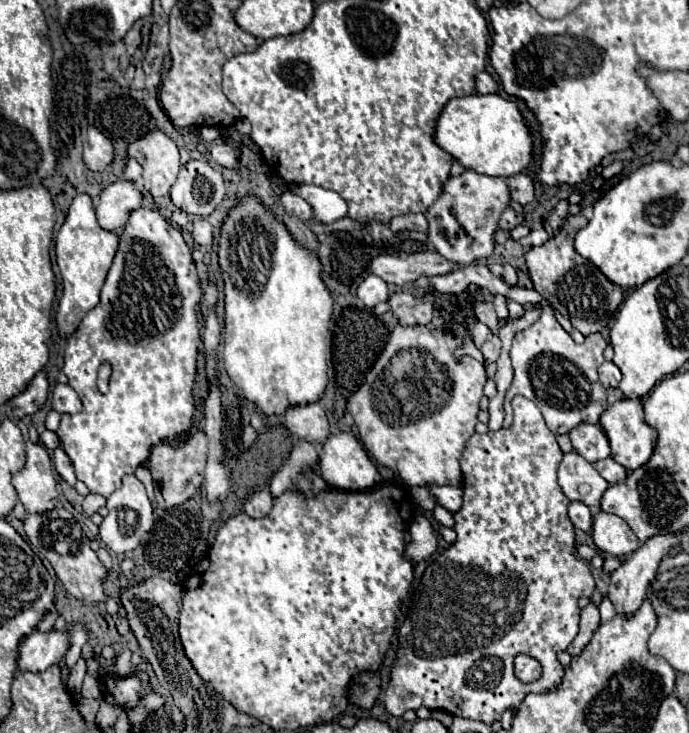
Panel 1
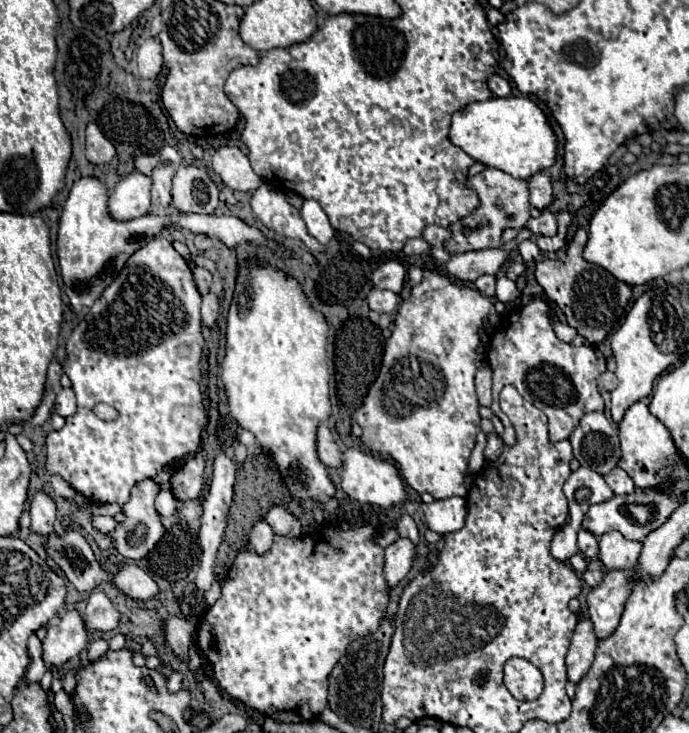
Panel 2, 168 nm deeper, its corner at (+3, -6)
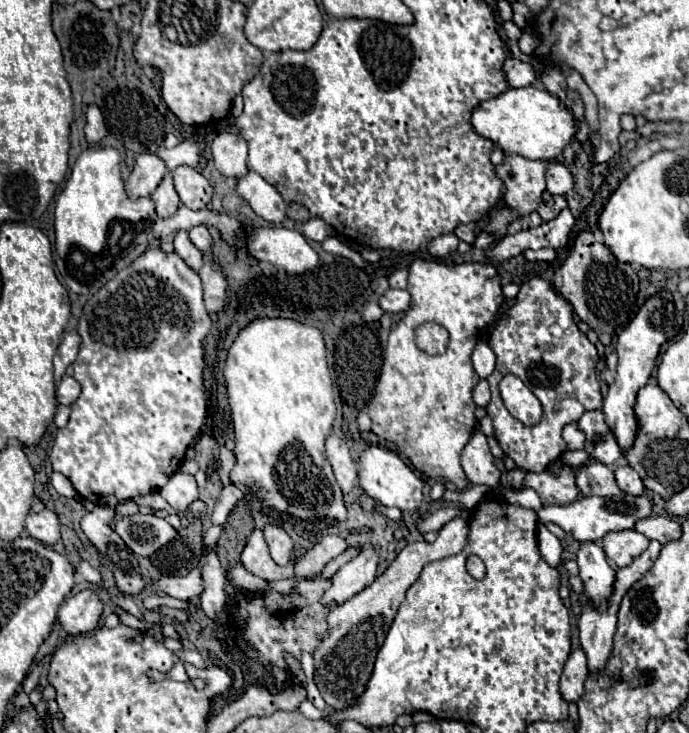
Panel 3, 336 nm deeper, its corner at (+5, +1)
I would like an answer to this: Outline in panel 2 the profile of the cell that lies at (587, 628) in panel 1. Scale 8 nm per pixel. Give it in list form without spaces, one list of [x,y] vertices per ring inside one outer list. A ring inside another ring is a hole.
[[[581,619],[575,627],[569,653],[565,657],[567,679],[571,683],[579,683],[589,671],[597,649],[597,637],[593,635],[593,625],[589,619]]]

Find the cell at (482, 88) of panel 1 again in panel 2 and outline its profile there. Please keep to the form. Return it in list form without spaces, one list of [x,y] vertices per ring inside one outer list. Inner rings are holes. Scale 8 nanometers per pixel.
[[[491,75],[487,83],[489,83],[489,89],[493,91],[493,95],[497,95],[497,97],[509,97],[511,95],[511,83],[505,77]]]

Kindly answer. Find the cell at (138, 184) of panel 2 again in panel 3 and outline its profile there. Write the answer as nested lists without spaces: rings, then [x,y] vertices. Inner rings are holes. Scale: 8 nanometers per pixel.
[[[139,154],[129,178],[125,180],[127,196],[131,200],[151,196],[151,192],[159,186],[165,174],[167,174],[167,168],[155,154]]]

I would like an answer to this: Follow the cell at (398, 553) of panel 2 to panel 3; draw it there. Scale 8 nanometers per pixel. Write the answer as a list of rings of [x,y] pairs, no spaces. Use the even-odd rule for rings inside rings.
[[[373,544],[365,548],[357,558],[347,562],[343,568],[337,570],[337,574],[331,578],[333,586],[325,592],[323,604],[343,604],[351,596],[359,594],[363,588],[367,588],[375,580],[375,570],[379,566],[379,546]]]

